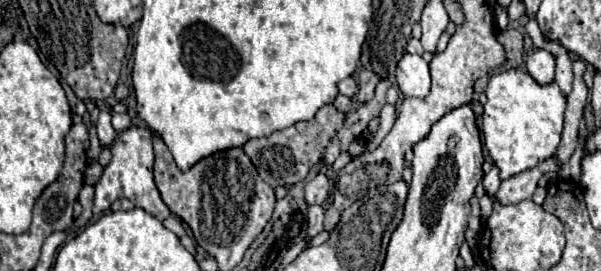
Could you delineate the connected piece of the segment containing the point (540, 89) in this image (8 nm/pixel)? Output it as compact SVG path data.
M507 70L501 74L495 74L489 78L489 84L485 88L487 102L483 112L483 138L485 148L489 150L489 156L493 164L499 168L501 180L507 180L511 176L517 176L521 172L527 172L529 168L535 168L541 160L547 160L557 152L561 132L563 132L563 112L565 112L565 96L559 92L559 86L555 82L547 86L539 86L529 74L521 70Z

